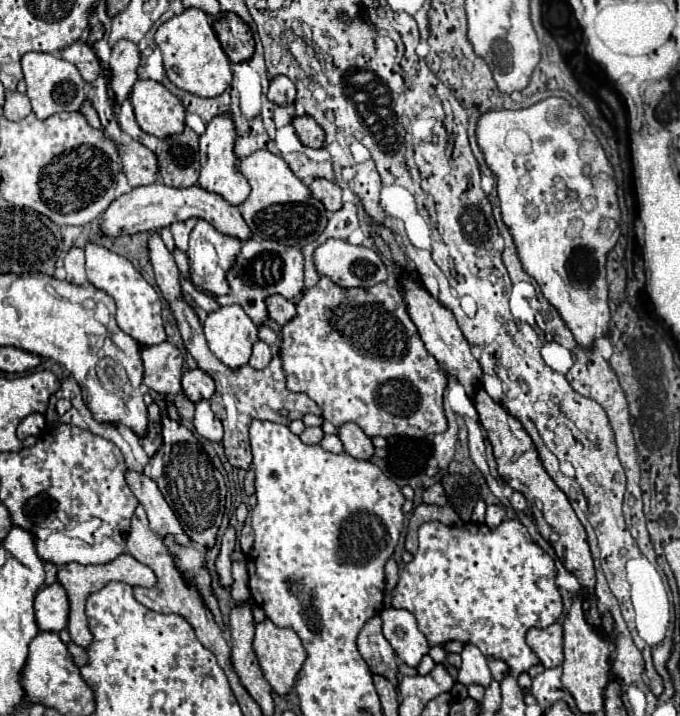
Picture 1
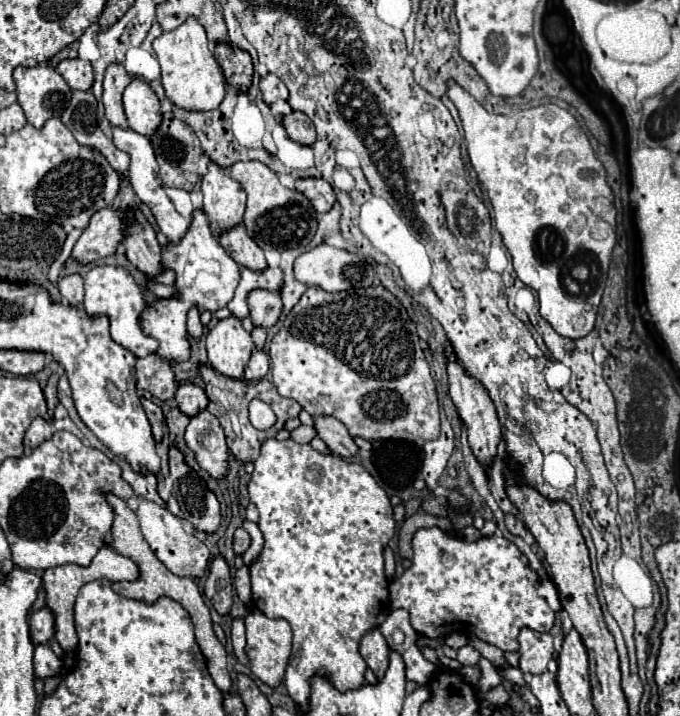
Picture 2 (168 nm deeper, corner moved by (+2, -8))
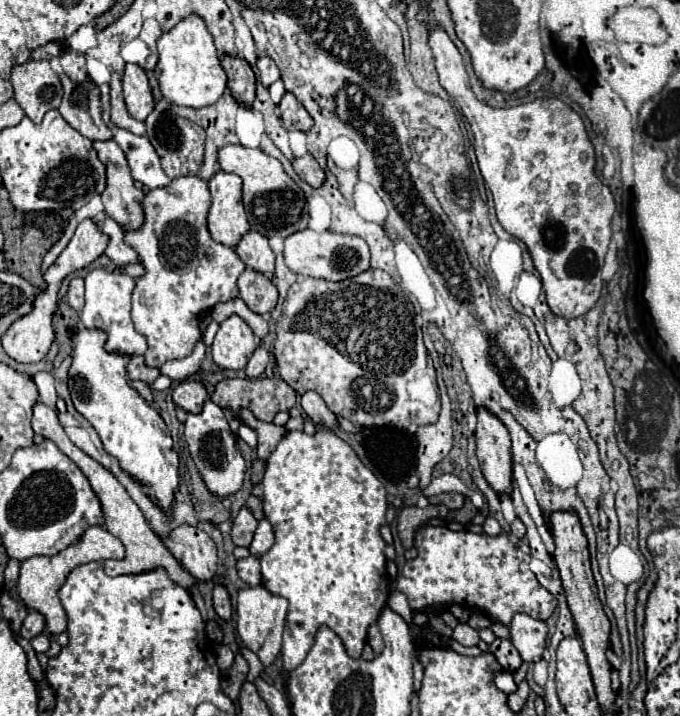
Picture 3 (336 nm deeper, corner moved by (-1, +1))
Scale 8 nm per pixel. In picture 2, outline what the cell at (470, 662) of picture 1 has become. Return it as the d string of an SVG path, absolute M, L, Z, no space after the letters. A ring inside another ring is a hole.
M464 645L458 649L458 661L462 665L476 665L480 659L480 653L472 645Z

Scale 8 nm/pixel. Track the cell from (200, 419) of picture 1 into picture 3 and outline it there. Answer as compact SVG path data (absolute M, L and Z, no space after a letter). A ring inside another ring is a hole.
M207 400L199 414L187 414L185 440L189 444L189 452L195 460L195 466L201 472L201 476L211 492L215 492L217 496L227 496L227 494L237 492L243 486L245 460L237 452L237 440L235 440L233 432L229 430L223 410L215 402Z

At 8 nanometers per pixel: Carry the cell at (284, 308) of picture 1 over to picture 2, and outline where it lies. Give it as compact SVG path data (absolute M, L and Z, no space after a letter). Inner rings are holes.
M252 289L246 301L250 309L250 319L256 327L268 329L276 325L282 313L282 299L278 293L268 291L268 289Z

